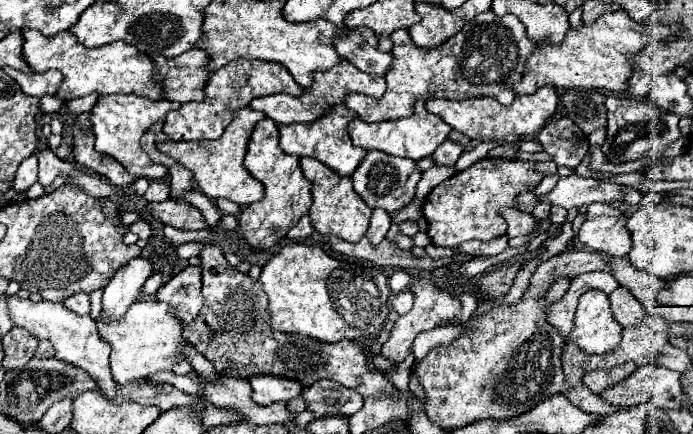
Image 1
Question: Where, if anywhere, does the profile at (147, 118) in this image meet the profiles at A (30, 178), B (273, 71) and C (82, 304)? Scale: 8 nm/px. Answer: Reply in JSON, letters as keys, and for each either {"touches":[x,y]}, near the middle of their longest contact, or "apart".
{"A":"apart","B":{"touches":[170,111]},"C":"apart"}

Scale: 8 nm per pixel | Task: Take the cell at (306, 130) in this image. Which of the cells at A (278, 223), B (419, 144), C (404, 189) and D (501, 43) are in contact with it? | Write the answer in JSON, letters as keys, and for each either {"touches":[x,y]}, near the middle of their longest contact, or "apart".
{"A":{"touches":[281,148]},"B":{"touches":[351,138]},"C":{"touches":[359,163]},"D":{"touches":[350,109]}}

